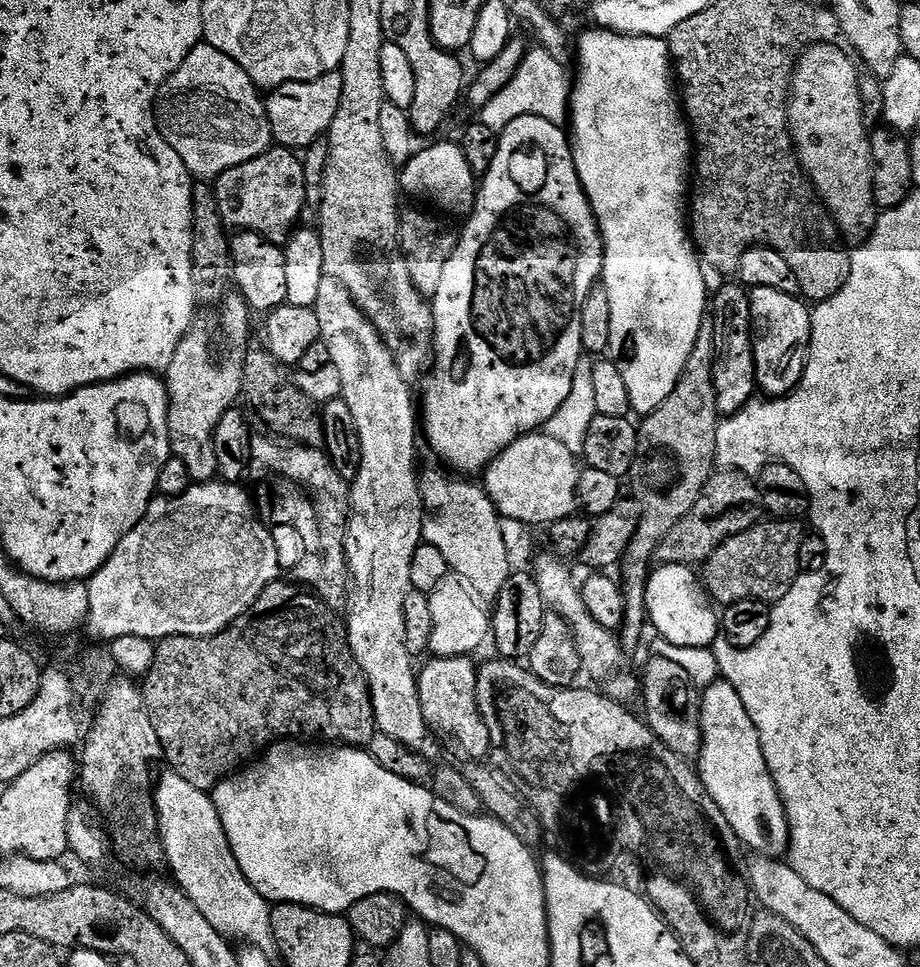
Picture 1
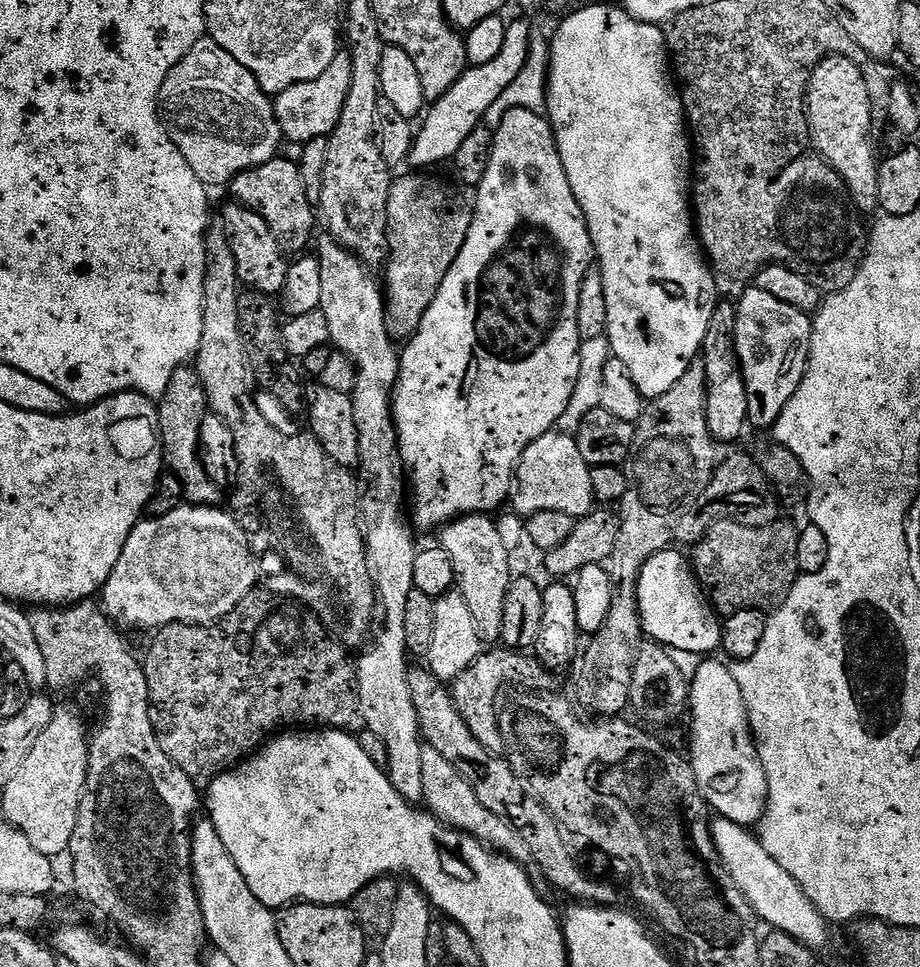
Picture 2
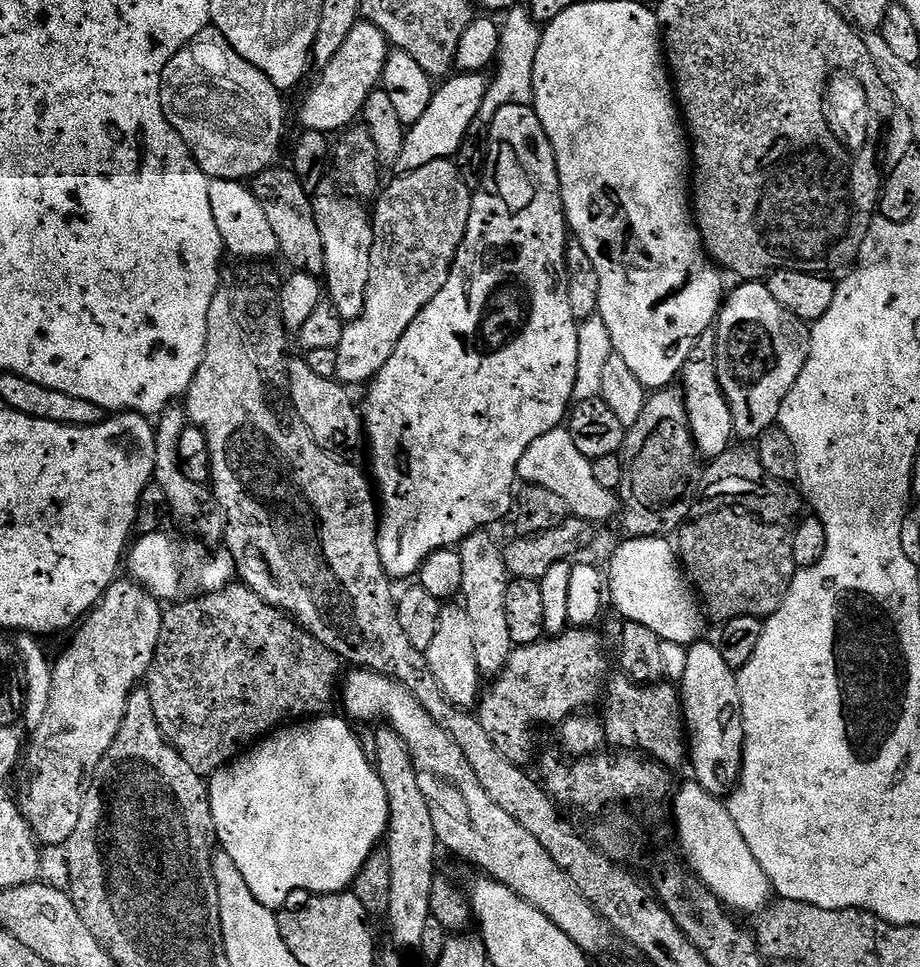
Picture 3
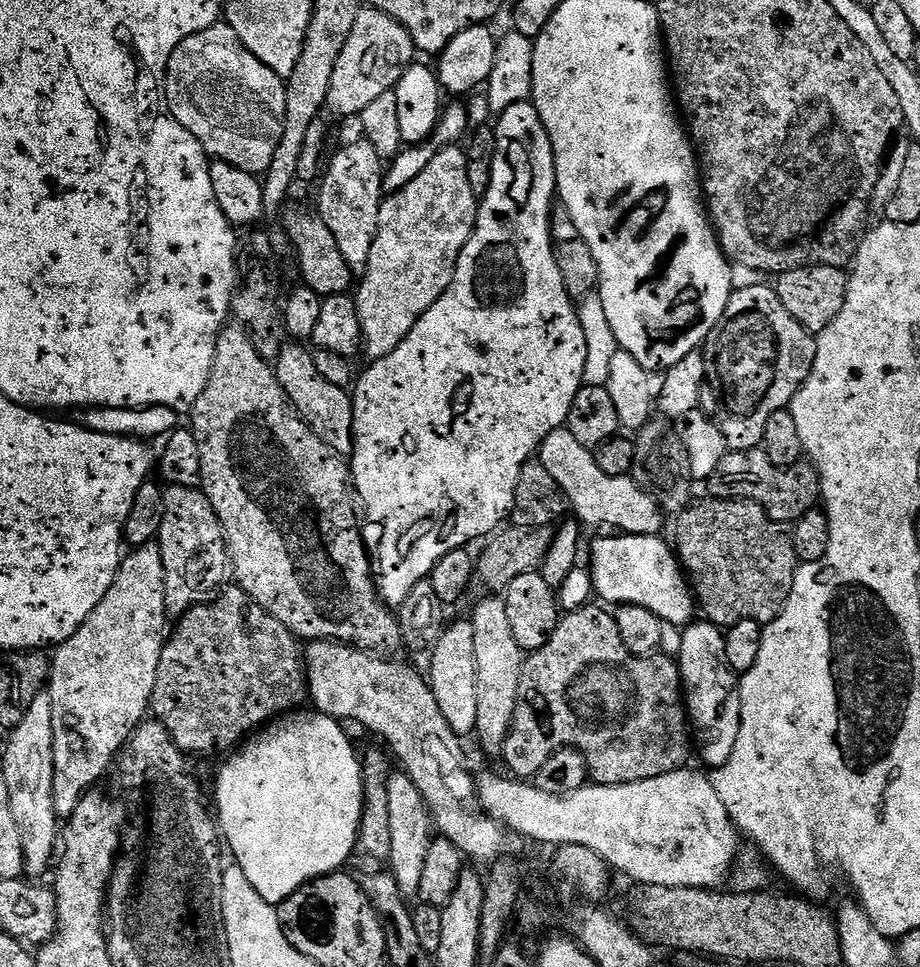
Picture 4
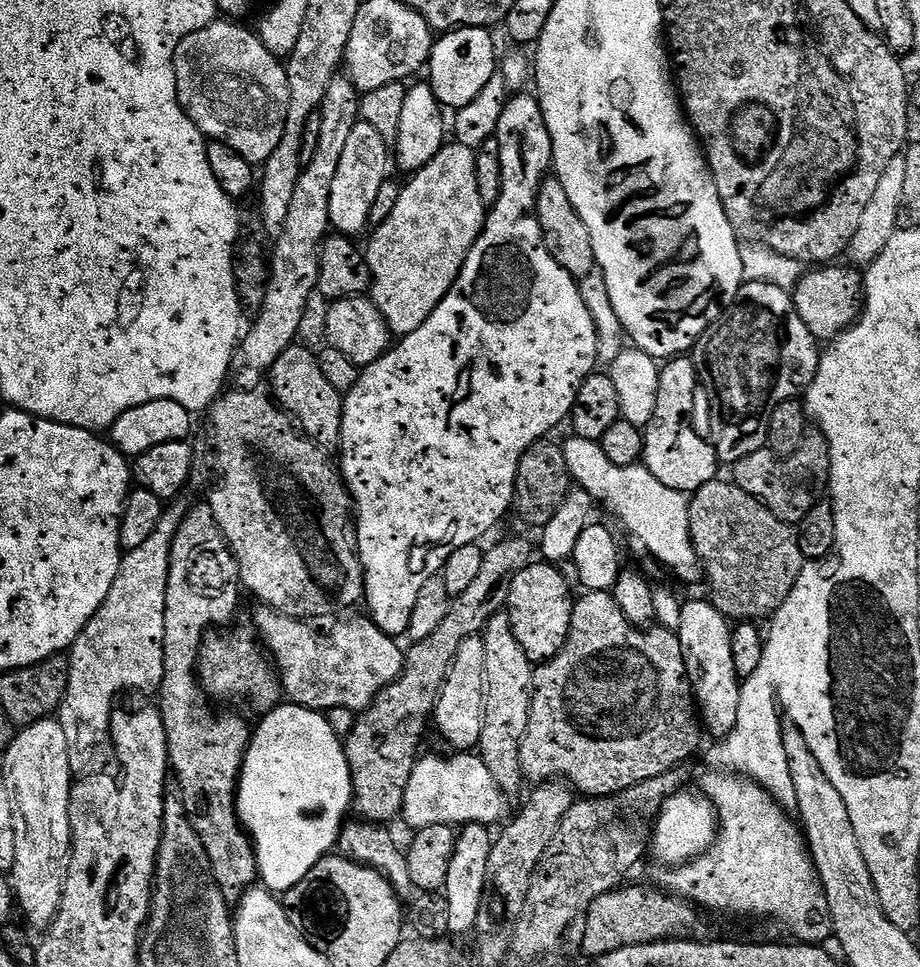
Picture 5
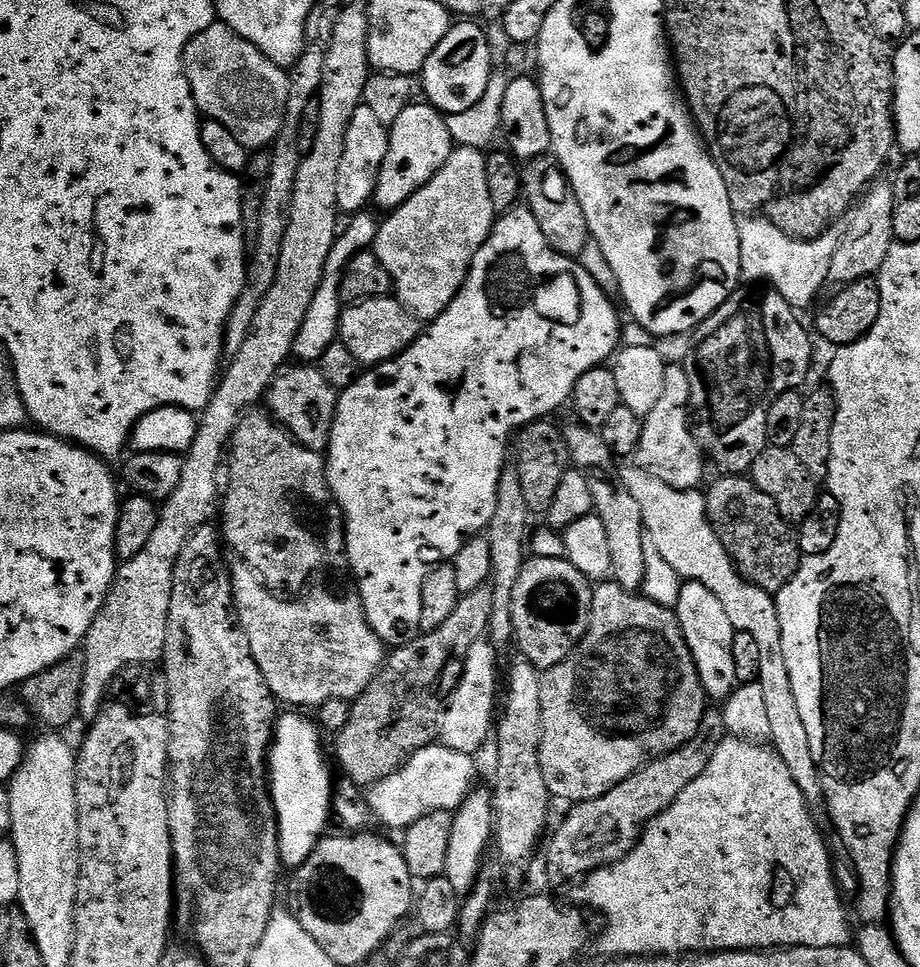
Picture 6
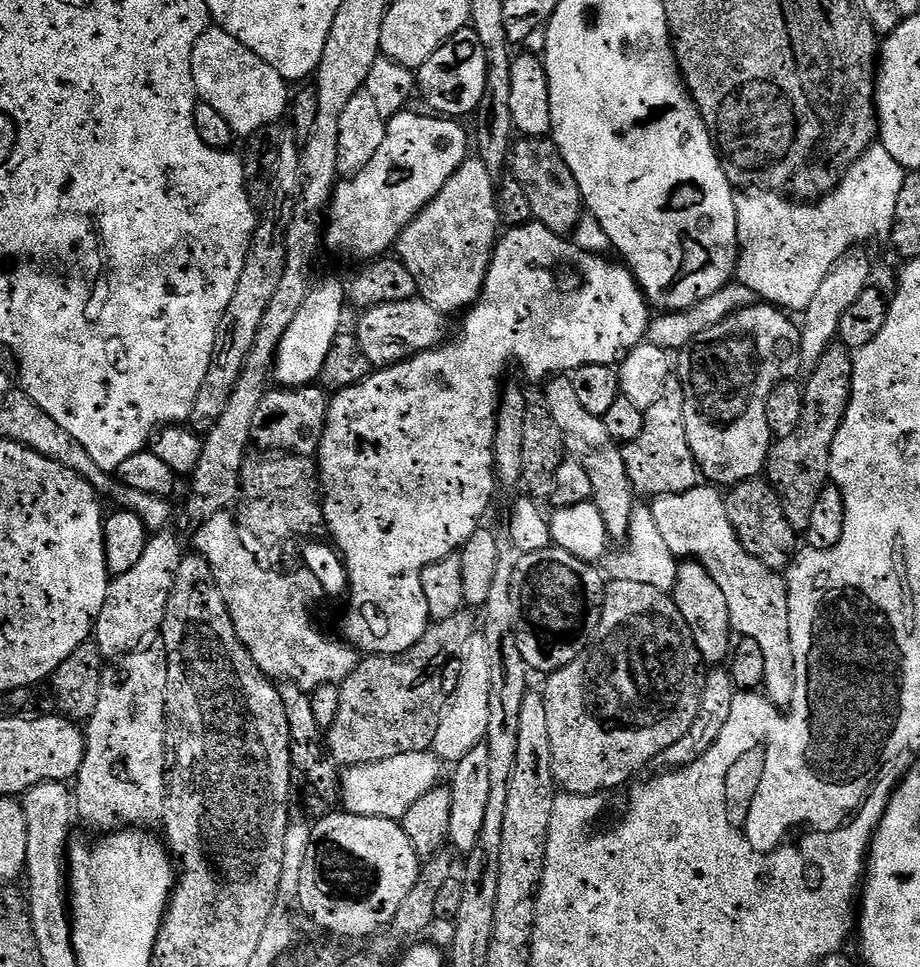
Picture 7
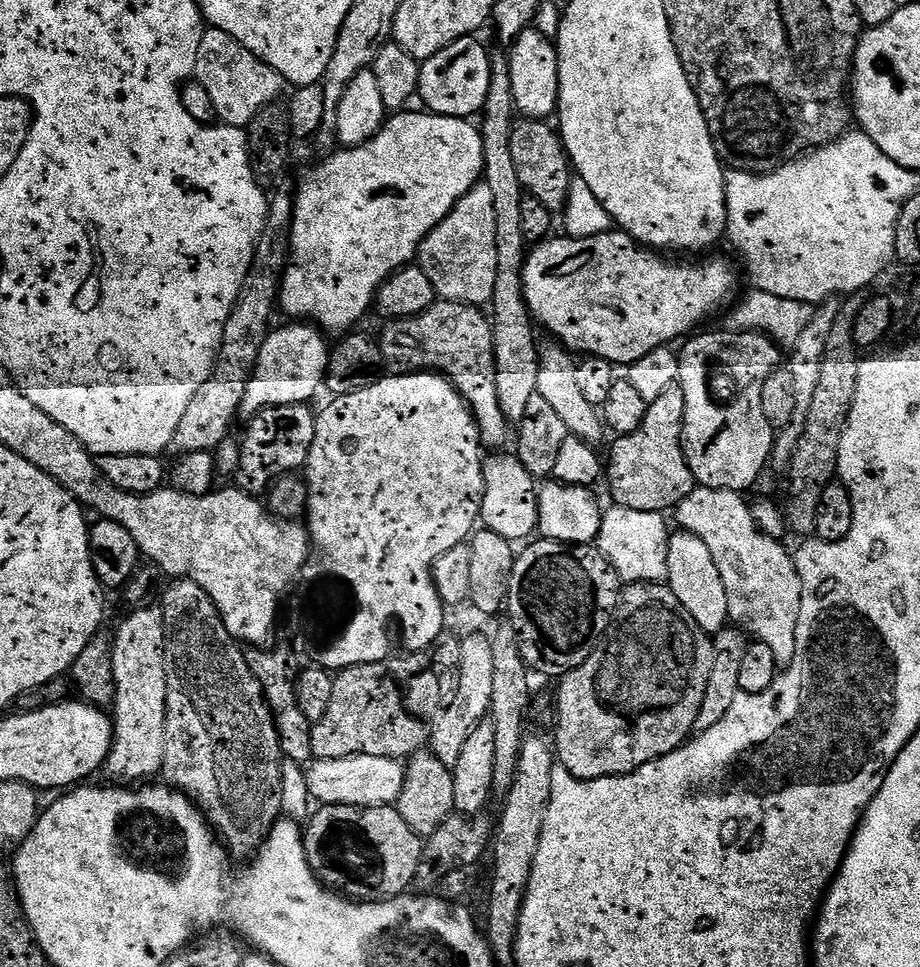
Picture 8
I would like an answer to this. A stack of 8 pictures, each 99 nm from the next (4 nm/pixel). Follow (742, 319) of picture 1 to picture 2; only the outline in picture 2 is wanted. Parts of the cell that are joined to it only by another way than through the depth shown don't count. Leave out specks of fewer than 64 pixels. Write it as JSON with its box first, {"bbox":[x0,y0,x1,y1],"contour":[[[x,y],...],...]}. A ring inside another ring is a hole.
{"bbox":[702,303,749,445],"contour":[[[717,303],[714,314],[710,318],[710,326],[706,330],[702,363],[704,379],[708,393],[706,394],[706,426],[712,437],[721,445],[732,444],[744,428],[749,427],[748,407],[746,406],[746,386],[740,377],[740,364],[736,360],[736,350],[732,342],[736,325],[736,304]]]}

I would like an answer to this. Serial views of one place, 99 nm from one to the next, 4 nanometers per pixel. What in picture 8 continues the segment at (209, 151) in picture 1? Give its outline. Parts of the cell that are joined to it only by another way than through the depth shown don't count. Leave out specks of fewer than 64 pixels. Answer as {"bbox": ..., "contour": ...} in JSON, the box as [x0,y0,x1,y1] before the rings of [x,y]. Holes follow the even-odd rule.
{"bbox":[194,27,286,129],"contour":[[[209,27],[205,31],[202,46],[198,46],[194,80],[195,83],[206,86],[206,94],[210,94],[210,102],[214,102],[216,116],[225,124],[243,129],[247,129],[248,125],[252,123],[252,119],[267,104],[277,103],[281,99],[280,91],[286,88],[286,81],[280,77],[278,70],[274,70],[269,64],[262,62],[262,58],[258,58],[250,50],[246,50],[246,46],[242,46],[242,42],[230,38],[230,34],[214,27]]]}

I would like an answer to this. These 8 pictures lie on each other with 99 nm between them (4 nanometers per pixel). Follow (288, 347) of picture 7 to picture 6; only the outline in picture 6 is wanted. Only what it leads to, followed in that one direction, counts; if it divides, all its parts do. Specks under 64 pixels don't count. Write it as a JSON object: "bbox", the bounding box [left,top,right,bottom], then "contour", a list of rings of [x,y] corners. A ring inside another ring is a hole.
{"bbox":[292,210,381,362],"contour":[[[365,210],[355,213],[348,225],[343,225],[342,231],[337,235],[334,246],[330,250],[330,258],[326,258],[324,277],[318,286],[318,294],[314,294],[314,302],[310,302],[310,310],[306,310],[306,322],[302,322],[302,330],[298,330],[298,338],[292,347],[292,356],[300,362],[318,362],[322,354],[330,345],[337,343],[340,331],[340,314],[342,301],[340,287],[342,274],[350,262],[359,252],[367,252],[375,245],[376,235],[380,229],[381,221],[371,216],[371,211]]]}

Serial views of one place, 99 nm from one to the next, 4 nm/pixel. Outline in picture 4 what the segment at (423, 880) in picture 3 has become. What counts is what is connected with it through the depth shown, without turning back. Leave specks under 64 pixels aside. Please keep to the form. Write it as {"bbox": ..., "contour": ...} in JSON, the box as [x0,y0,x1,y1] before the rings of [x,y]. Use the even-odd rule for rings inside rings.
{"bbox":[388,770,434,898],"contour":[[[403,770],[393,771],[388,779],[390,797],[390,870],[406,898],[419,897],[426,854],[434,839],[434,816],[418,786]]]}

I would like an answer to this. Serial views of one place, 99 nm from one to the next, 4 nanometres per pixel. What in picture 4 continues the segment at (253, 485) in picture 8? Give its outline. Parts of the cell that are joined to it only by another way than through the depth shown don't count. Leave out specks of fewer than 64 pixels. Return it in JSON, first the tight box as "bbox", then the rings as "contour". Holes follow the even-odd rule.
{"bbox":[274,342,354,458],"contour":[[[288,342],[284,349],[281,347],[275,353],[274,367],[276,377],[290,402],[298,410],[298,414],[340,456],[345,458],[352,455],[352,443],[354,442],[354,410],[349,389],[334,386],[320,373],[318,366],[314,366],[312,352],[300,342]]]}

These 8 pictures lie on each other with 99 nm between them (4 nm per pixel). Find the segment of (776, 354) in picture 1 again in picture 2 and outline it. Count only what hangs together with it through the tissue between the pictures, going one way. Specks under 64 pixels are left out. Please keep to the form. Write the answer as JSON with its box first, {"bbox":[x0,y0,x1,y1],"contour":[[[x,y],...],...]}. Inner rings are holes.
{"bbox":[732,286,813,430],"contour":[[[748,286],[742,292],[736,304],[732,342],[740,364],[740,377],[746,386],[748,423],[753,429],[768,430],[782,410],[786,410],[790,398],[794,398],[808,369],[813,317],[802,310],[794,310],[794,306],[786,306],[786,302],[778,302],[778,298],[755,286]]]}

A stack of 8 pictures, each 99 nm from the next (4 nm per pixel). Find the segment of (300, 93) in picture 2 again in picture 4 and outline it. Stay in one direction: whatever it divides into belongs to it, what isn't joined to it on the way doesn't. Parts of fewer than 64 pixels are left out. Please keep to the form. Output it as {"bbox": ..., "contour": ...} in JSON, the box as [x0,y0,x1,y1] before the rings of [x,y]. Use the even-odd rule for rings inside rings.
{"bbox":[327,7,417,117],"contour":[[[361,7],[358,18],[354,18],[354,30],[350,30],[350,38],[346,38],[346,46],[342,46],[342,54],[338,54],[338,62],[334,66],[334,78],[330,78],[327,107],[333,108],[340,116],[359,117],[360,112],[366,110],[366,106],[370,106],[370,102],[395,89],[405,68],[409,67],[417,56],[414,42],[401,24],[387,16],[382,10]]]}

